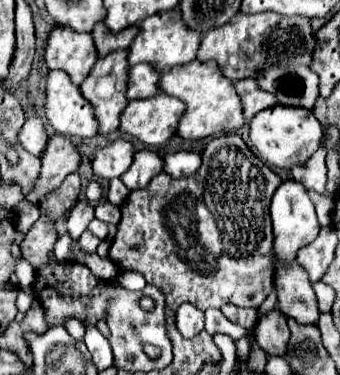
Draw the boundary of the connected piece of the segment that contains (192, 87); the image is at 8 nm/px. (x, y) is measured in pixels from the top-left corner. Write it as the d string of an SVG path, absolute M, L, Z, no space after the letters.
M189 62L189 66L179 66L177 70L169 70L159 78L159 90L167 96L179 98L185 102L185 114L179 120L177 136L185 140L201 140L207 136L235 132L243 126L245 118L241 114L241 100L233 90L233 84L227 78L221 78L215 62Z

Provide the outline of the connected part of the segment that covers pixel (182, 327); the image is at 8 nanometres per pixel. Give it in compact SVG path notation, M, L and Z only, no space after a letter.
M185 302L177 308L177 328L185 338L197 336L205 326L205 312L197 306Z

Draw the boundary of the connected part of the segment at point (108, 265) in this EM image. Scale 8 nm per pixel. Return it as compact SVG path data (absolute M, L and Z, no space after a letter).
M82 252L82 263L101 280L108 281L117 275L117 267L110 258L101 258L97 253L87 254Z

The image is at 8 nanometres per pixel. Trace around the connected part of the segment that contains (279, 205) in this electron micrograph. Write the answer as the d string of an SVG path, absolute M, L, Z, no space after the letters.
M287 180L275 190L273 200L271 200L271 222L273 222L273 236L275 236L273 240L275 270L283 264L291 264L297 258L297 250L313 242L321 230L317 214L315 214L315 206L309 198L307 188L295 180Z

